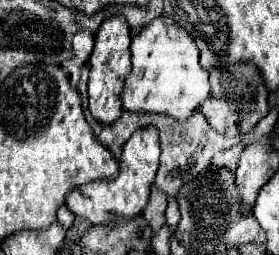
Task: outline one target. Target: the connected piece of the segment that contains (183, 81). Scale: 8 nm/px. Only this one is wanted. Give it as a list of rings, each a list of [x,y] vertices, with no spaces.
[[[155,17],[131,39],[131,73],[125,79],[123,109],[167,113],[187,119],[209,97],[209,73],[199,65],[199,49],[175,17]]]

